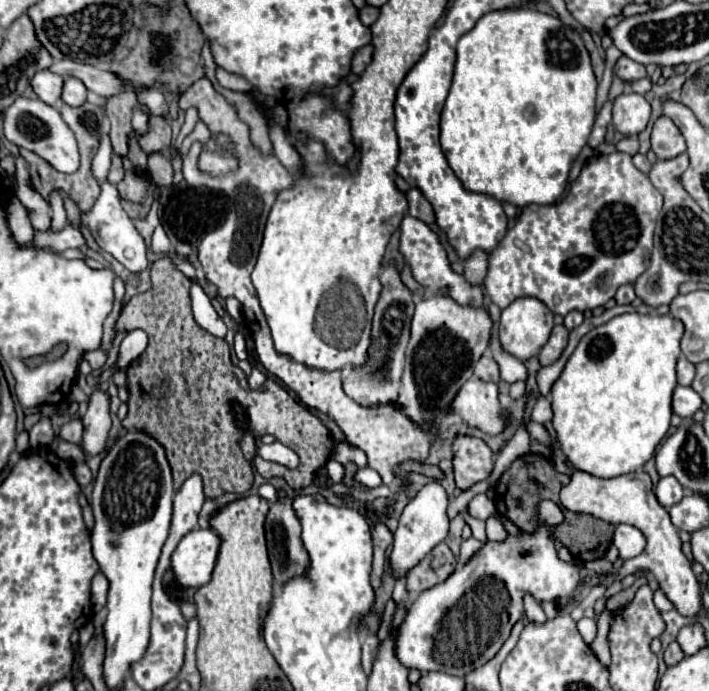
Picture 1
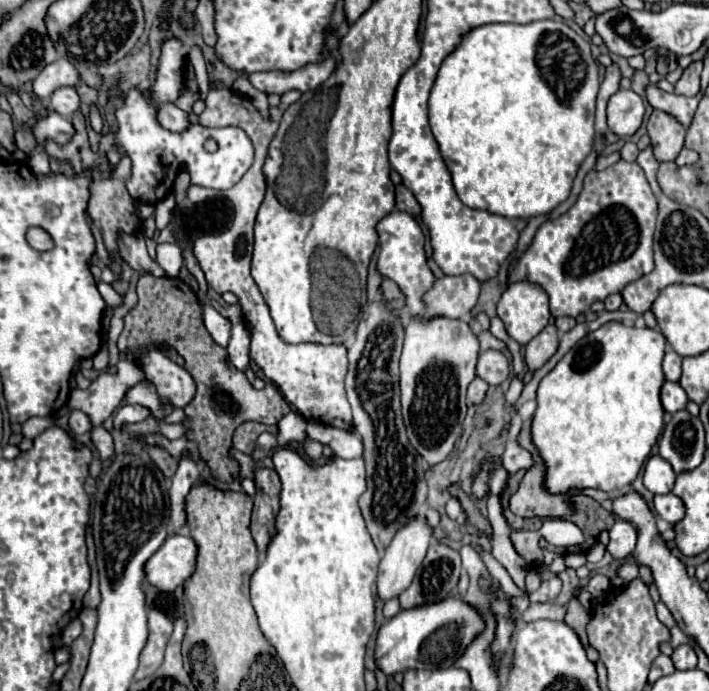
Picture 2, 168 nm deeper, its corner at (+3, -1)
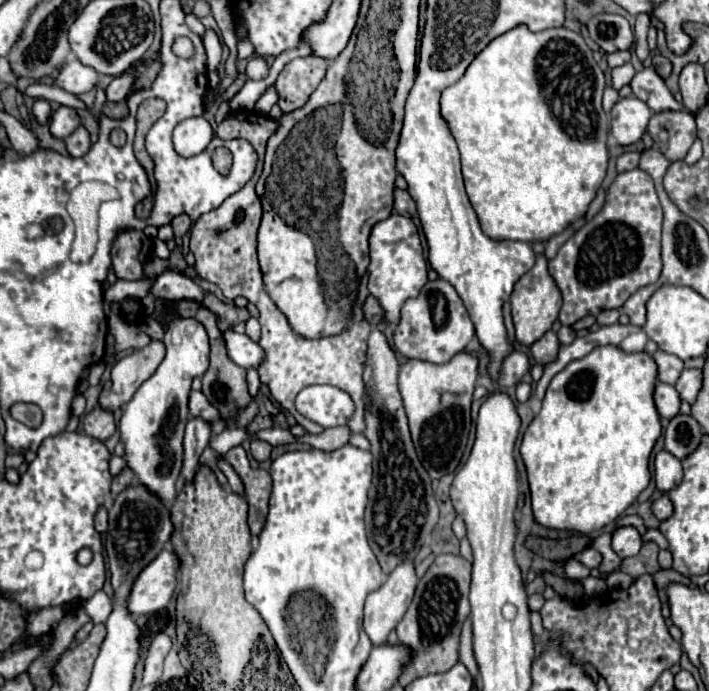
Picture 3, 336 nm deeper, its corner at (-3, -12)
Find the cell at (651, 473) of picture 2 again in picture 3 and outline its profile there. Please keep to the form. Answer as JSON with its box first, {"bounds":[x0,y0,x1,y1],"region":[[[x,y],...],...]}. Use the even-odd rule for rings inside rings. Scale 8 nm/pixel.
{"bounds":[654,450,682,492],"region":[[[660,450],[656,454],[654,480],[656,480],[656,488],[660,492],[668,492],[670,488],[676,488],[682,482],[682,464],[672,452]]]}

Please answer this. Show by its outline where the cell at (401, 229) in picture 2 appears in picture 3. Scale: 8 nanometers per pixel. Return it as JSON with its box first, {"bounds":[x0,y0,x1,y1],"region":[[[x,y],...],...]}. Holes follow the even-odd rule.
{"bounds":[368,212,428,326],"region":[[[392,212],[386,220],[372,226],[370,232],[370,264],[368,264],[368,292],[380,302],[384,318],[394,326],[398,324],[398,312],[410,296],[418,296],[420,288],[428,282],[428,268],[424,250],[420,244],[416,224]]]}

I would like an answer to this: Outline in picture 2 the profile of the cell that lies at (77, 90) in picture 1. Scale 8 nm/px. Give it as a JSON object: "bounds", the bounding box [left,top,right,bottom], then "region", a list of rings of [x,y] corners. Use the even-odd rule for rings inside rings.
{"bounds":[50,87,80,117],"region":[[[60,87],[50,97],[52,109],[64,117],[70,117],[80,107],[80,97],[76,93],[76,87]]]}

